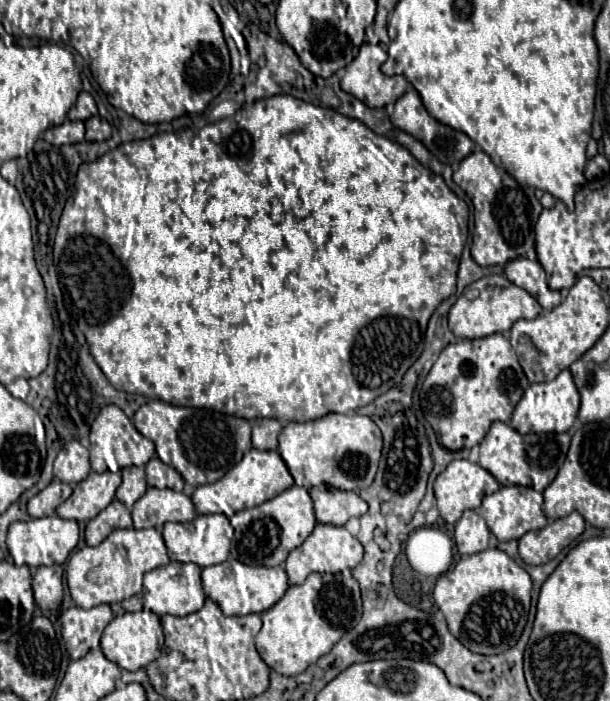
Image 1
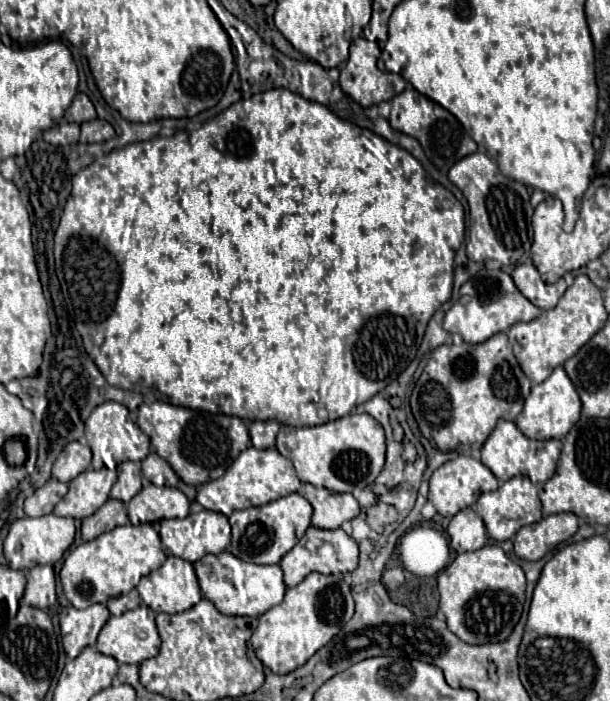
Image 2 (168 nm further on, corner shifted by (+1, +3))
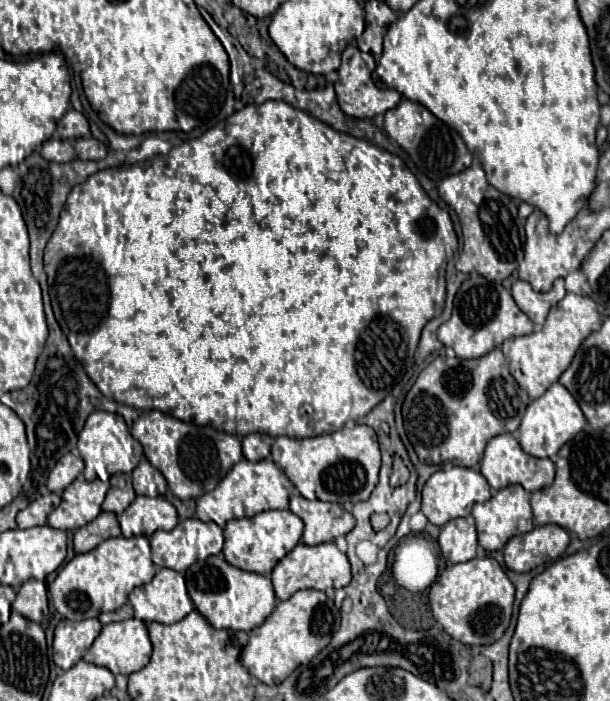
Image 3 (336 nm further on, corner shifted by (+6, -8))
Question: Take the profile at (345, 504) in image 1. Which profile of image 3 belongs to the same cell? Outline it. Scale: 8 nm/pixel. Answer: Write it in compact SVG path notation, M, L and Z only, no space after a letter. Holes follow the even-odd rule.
M291 496L289 510L295 512L305 522L303 542L309 546L321 542L333 542L337 536L347 534L355 526L353 514L349 514L341 504L323 500L305 500L303 496Z

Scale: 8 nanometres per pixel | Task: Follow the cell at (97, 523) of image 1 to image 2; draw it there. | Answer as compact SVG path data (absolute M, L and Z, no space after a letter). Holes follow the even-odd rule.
M108 499L94 515L82 521L82 539L92 541L102 533L112 531L114 527L126 525L126 523L128 523L128 515L126 515L124 503L116 499Z

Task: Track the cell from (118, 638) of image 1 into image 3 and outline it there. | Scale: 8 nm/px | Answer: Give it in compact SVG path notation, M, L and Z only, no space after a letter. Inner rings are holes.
M129 618L123 622L111 622L111 624L103 626L101 634L93 642L93 648L89 648L89 652L83 656L83 660L87 660L87 662L109 668L115 676L133 674L133 672L145 668L149 664L149 658L151 658L151 640L147 634L147 624L137 618Z

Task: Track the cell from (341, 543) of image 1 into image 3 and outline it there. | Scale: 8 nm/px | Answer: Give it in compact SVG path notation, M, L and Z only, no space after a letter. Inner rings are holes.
M299 542L275 568L271 574L273 588L279 600L291 598L297 590L303 588L315 588L315 590L327 590L329 586L333 588L343 588L351 582L351 566L347 560L347 554L343 554L335 542L325 542L317 546L307 546Z

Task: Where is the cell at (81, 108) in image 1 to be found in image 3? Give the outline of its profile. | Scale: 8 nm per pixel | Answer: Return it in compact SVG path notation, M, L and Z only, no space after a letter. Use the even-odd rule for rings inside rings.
M71 108L57 122L57 134L59 134L59 138L67 138L67 140L75 140L75 138L81 138L81 136L91 136L89 122L81 112Z

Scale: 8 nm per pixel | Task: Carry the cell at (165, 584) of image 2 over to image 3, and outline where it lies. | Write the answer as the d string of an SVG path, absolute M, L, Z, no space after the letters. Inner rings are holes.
M159 568L149 584L129 594L129 602L133 604L135 618L143 622L175 624L195 610L185 588L185 578L171 568Z

